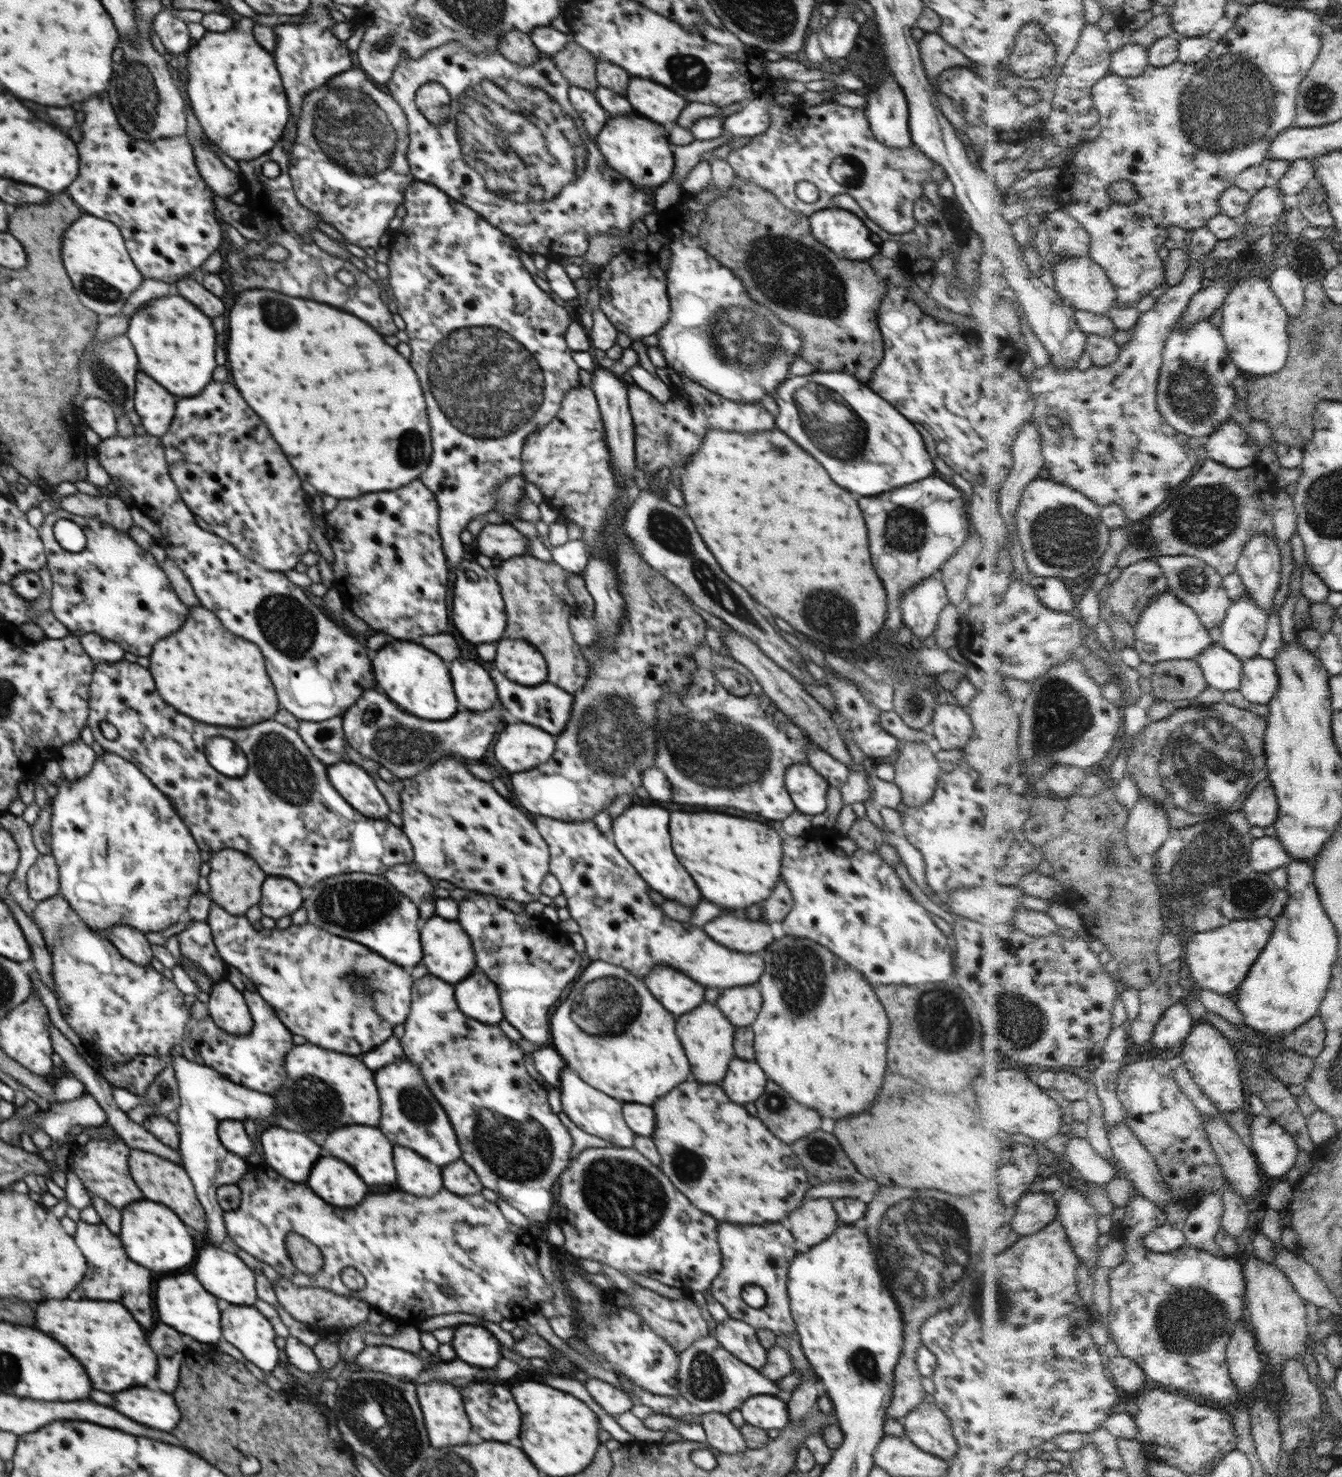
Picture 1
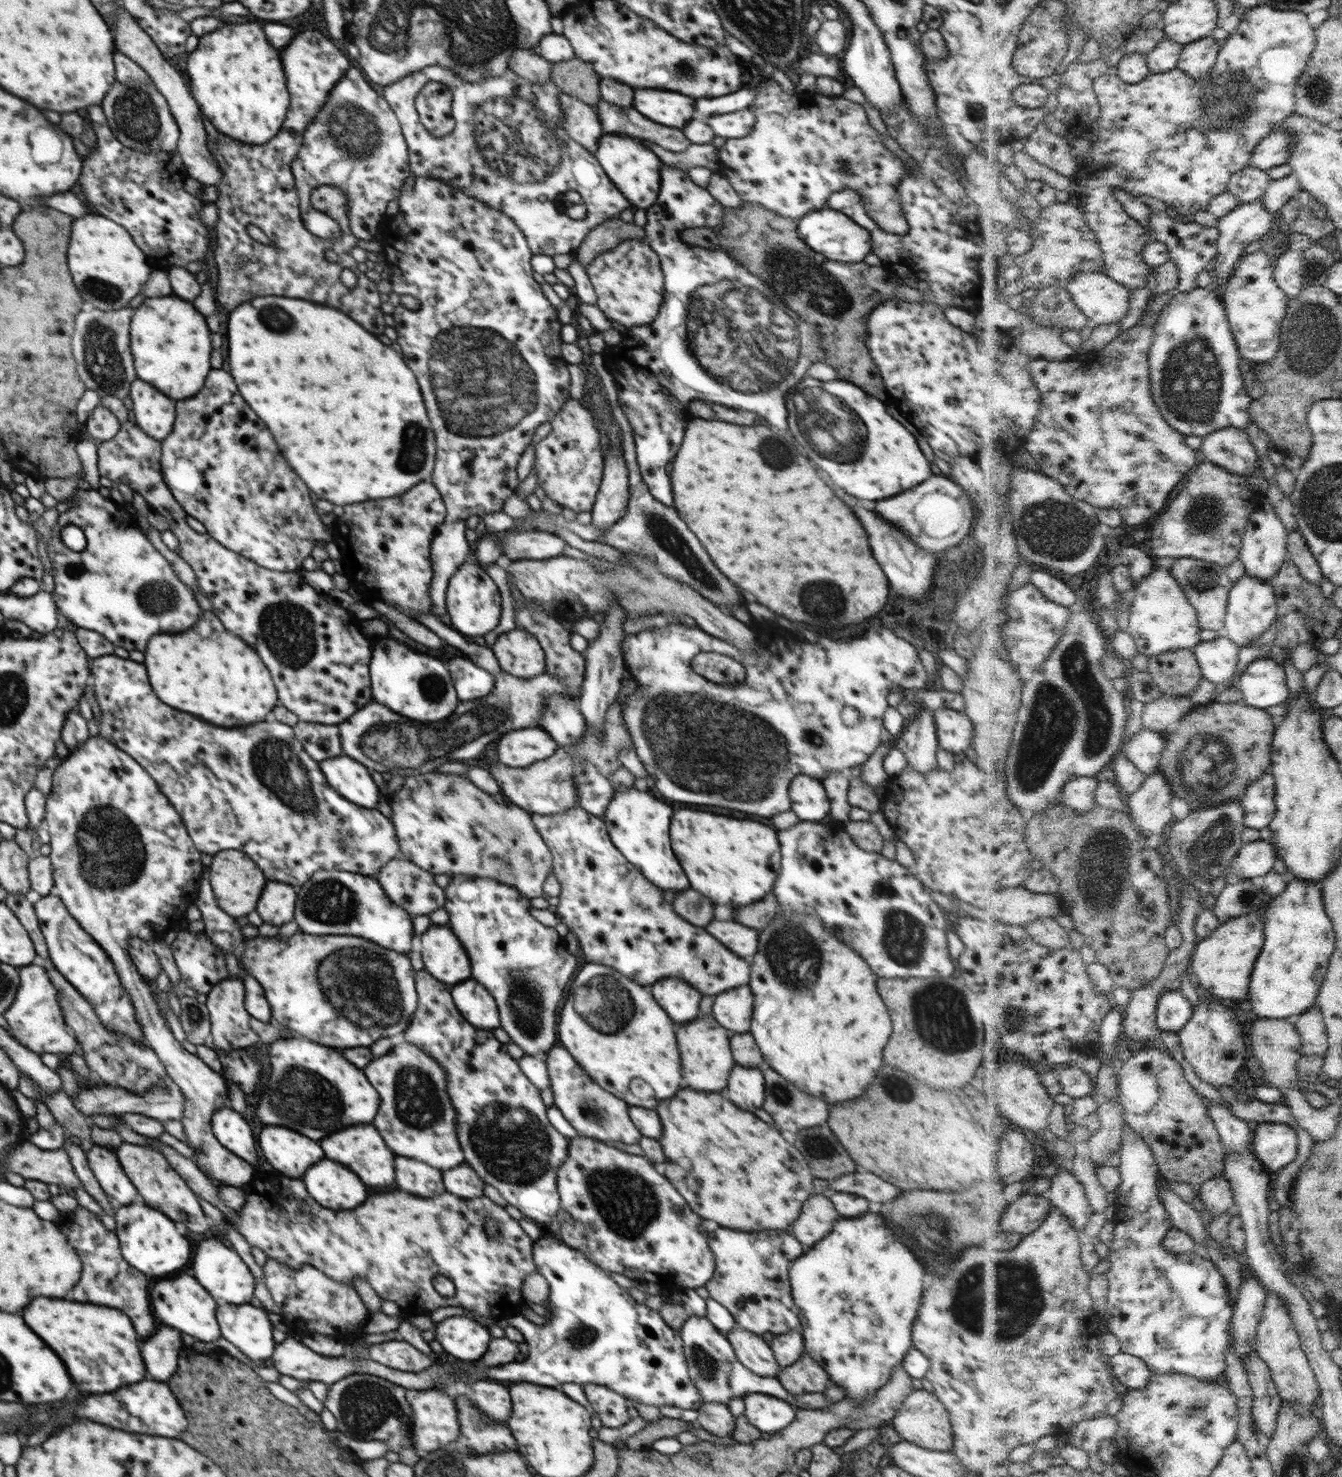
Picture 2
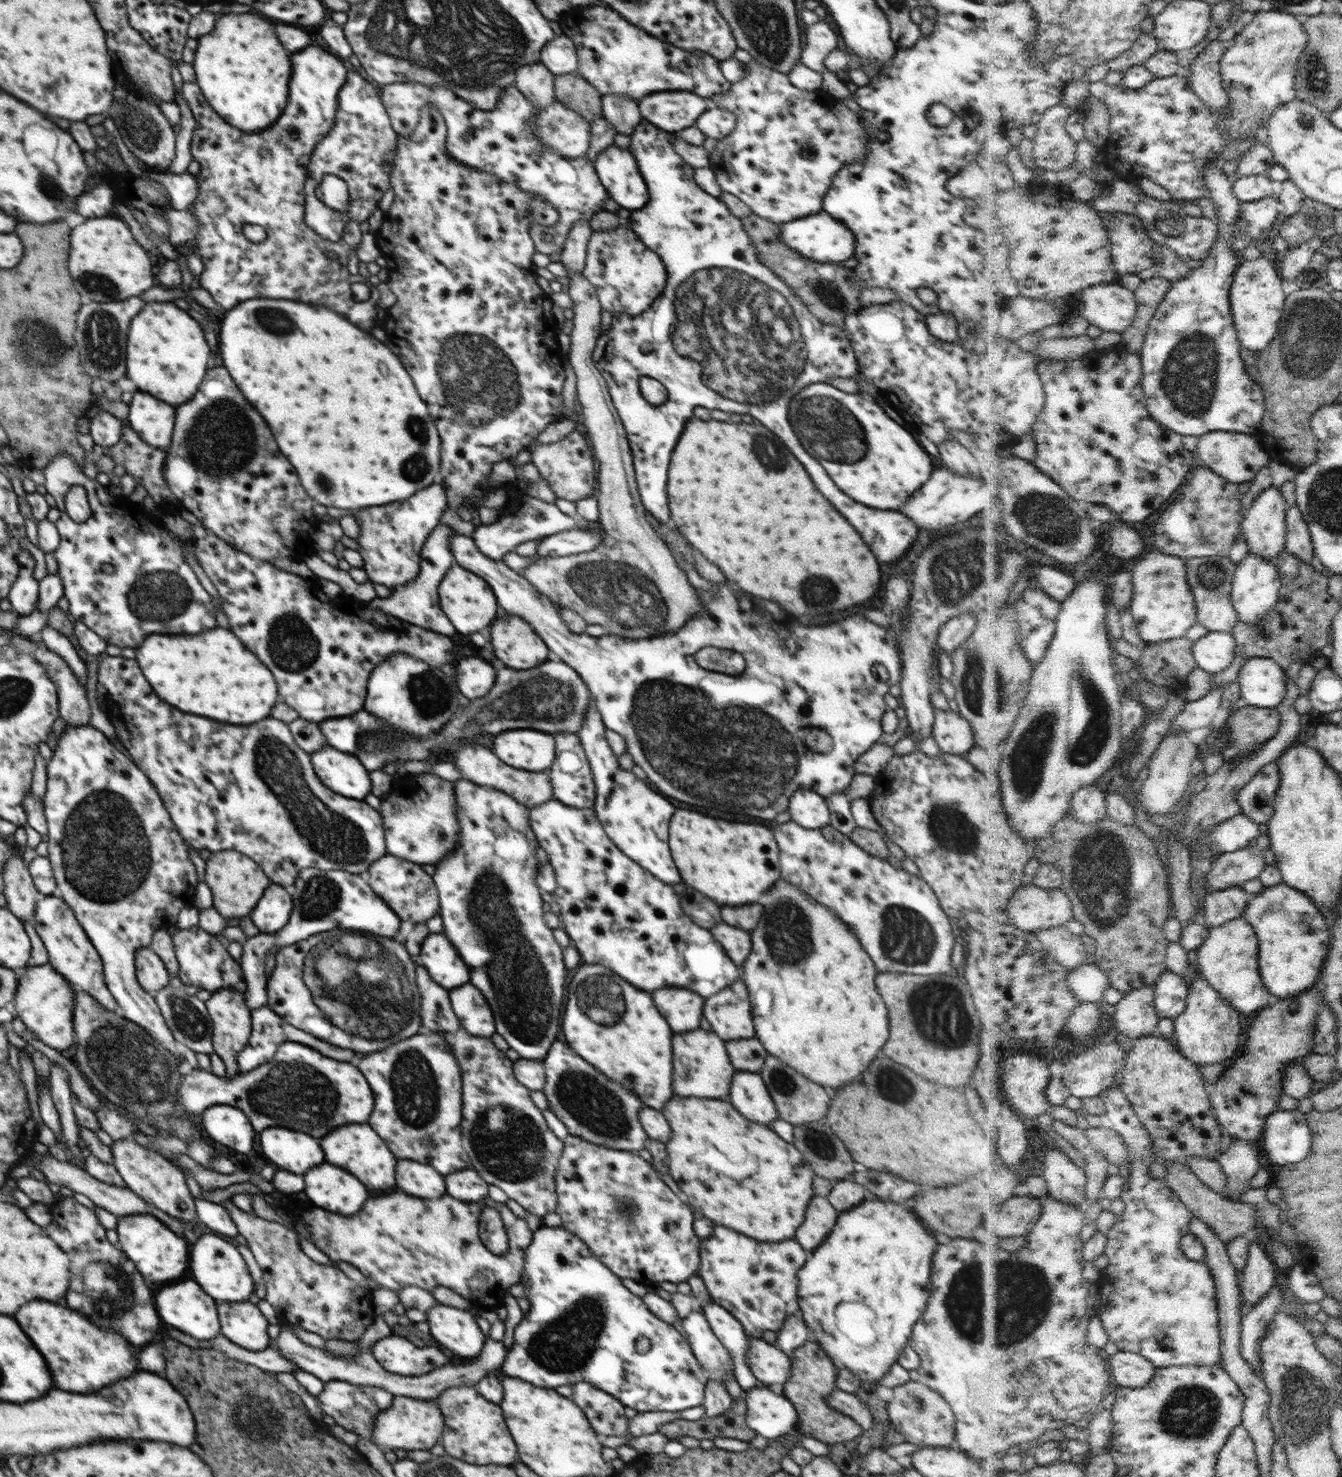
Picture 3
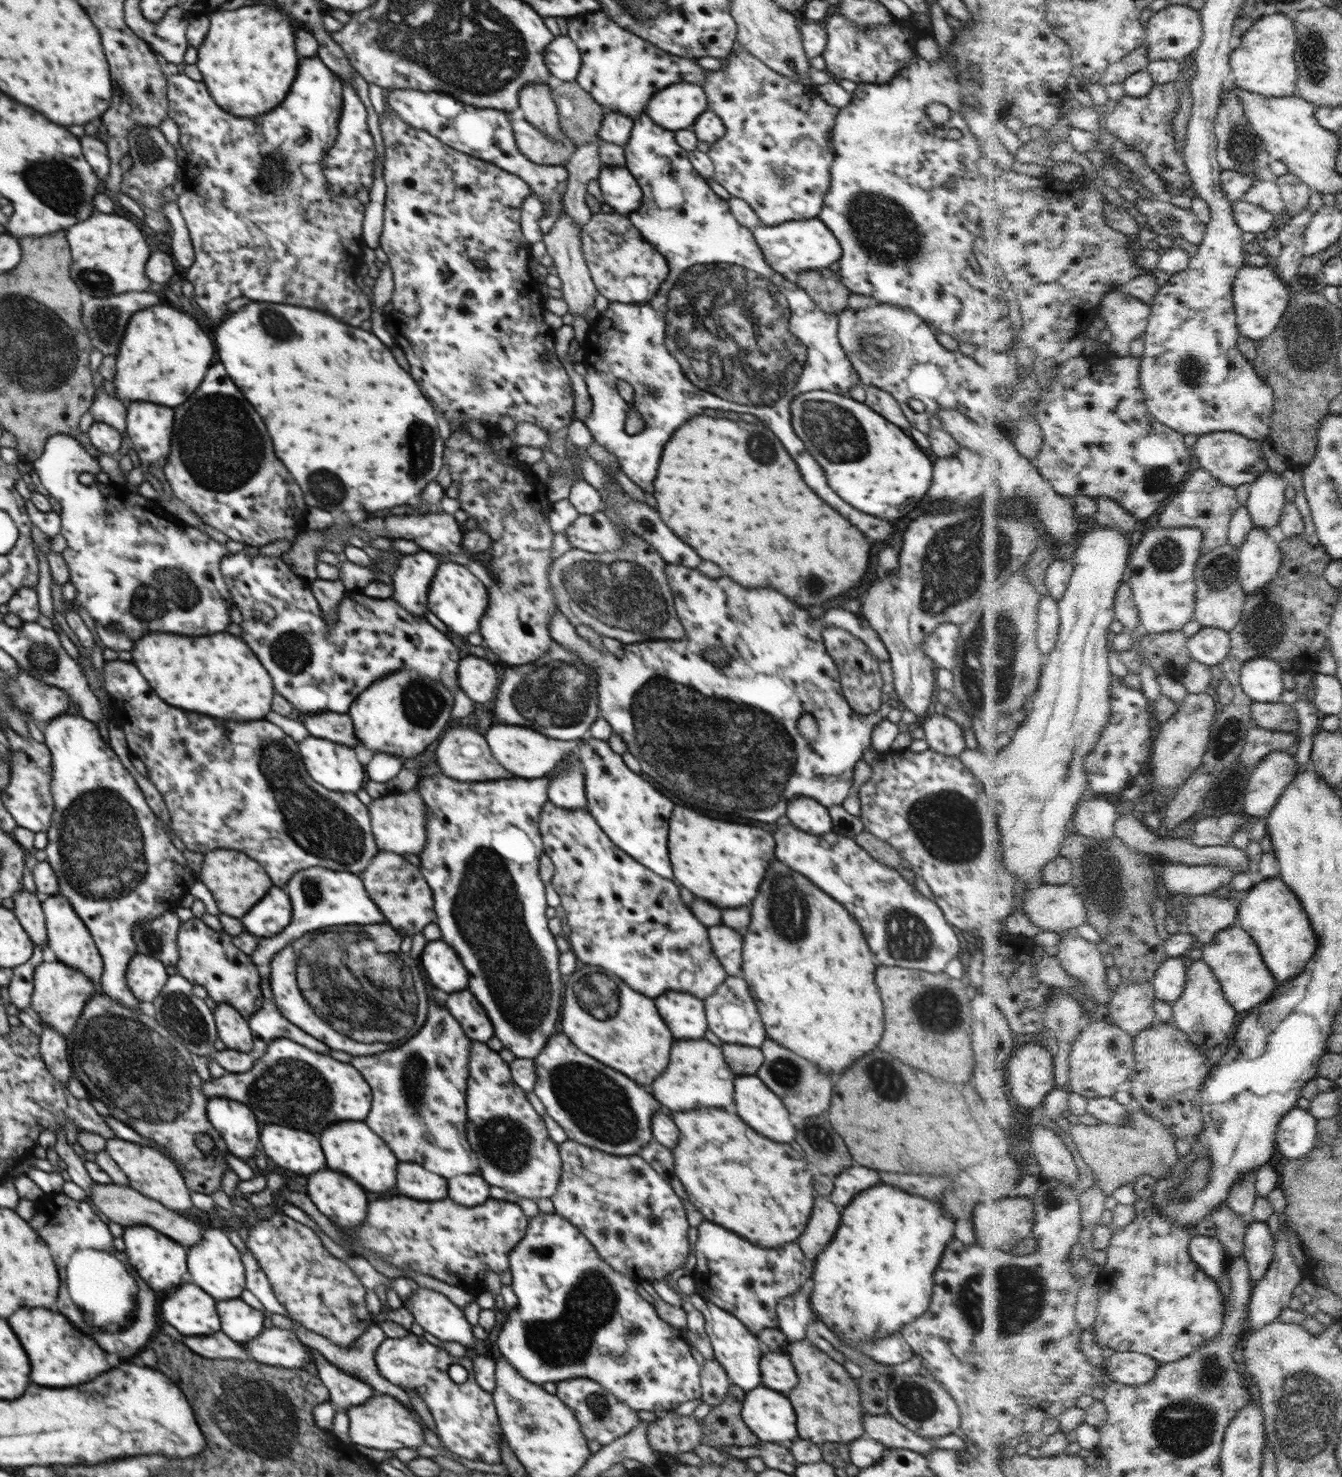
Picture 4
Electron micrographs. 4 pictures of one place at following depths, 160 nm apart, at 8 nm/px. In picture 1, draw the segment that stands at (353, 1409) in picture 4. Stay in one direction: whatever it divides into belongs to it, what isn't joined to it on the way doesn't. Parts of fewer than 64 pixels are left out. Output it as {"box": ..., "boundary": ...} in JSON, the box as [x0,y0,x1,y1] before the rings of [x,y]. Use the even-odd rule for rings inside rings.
{"box":[418,1382,471,1448],"boundary":[[[430,1382],[430,1384],[418,1384],[418,1400],[420,1400],[420,1408],[423,1412],[425,1427],[429,1434],[429,1441],[433,1448],[451,1447],[463,1445],[468,1442],[470,1436],[471,1424],[467,1412],[464,1412],[464,1404],[462,1404],[462,1394],[456,1386],[446,1384],[446,1382]]]}

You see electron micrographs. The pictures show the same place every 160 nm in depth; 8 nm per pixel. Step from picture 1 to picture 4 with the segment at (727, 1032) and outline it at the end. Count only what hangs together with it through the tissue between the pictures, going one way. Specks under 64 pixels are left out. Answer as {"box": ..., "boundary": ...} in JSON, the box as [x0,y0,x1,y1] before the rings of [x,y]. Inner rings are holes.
{"box":[652,1040,736,1114],"boundary":[[[678,1040],[672,1044],[670,1064],[666,1072],[656,1080],[656,1084],[652,1084],[654,1098],[674,1112],[694,1108],[724,1108],[734,1114],[734,1076],[736,1074],[724,1062],[724,1054],[718,1046],[710,1044],[708,1040]]]}

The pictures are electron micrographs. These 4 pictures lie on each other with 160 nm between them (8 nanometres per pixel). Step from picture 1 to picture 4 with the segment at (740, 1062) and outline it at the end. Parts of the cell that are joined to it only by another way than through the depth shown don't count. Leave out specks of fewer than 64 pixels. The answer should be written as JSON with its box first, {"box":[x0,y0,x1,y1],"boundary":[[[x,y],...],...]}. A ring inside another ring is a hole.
{"box":[733,1075,796,1142],"boundary":[[[739,1075],[734,1080],[733,1086],[733,1099],[736,1105],[736,1114],[748,1122],[750,1128],[754,1128],[756,1132],[760,1132],[762,1136],[766,1138],[772,1138],[774,1142],[792,1142],[794,1136],[796,1136],[796,1128],[794,1128],[794,1122],[796,1119],[793,1118],[788,1112],[786,1105],[783,1100],[776,1096],[775,1092],[772,1092],[763,1080],[756,1075]]]}

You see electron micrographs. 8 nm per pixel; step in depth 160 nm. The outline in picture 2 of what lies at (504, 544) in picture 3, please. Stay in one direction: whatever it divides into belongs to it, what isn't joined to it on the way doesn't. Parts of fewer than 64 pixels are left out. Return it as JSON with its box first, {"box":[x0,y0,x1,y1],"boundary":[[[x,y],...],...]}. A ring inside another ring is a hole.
{"box":[473,353,747,612],"boundary":[[[594,353],[592,354],[592,363],[597,370],[599,377],[604,386],[606,398],[610,405],[612,415],[614,415],[617,426],[620,428],[622,436],[622,449],[623,456],[626,460],[626,465],[629,468],[629,496],[630,501],[627,504],[627,511],[625,515],[609,526],[605,530],[599,530],[593,524],[584,526],[577,520],[566,520],[562,514],[546,517],[543,509],[540,511],[532,511],[530,515],[524,518],[516,518],[515,526],[511,530],[504,530],[496,533],[487,533],[485,531],[480,532],[479,539],[473,545],[475,556],[478,556],[478,563],[487,567],[502,556],[503,548],[499,544],[499,538],[502,535],[508,533],[519,533],[524,531],[544,531],[547,533],[555,534],[554,523],[570,529],[574,534],[578,534],[580,538],[584,540],[598,541],[614,548],[622,550],[635,550],[637,554],[643,554],[648,559],[656,561],[657,568],[663,573],[664,576],[675,578],[682,584],[689,584],[696,592],[700,593],[706,600],[712,601],[718,608],[724,612],[728,612],[727,608],[733,606],[733,604],[747,604],[746,594],[740,596],[740,588],[734,586],[716,566],[714,562],[710,560],[708,552],[702,548],[702,544],[698,542],[698,538],[690,532],[690,528],[686,526],[686,522],[680,520],[678,512],[670,506],[664,506],[661,502],[658,502],[652,494],[650,494],[649,488],[644,484],[639,466],[636,460],[636,445],[634,442],[632,428],[624,414],[617,394],[617,388],[612,374],[608,368],[606,368],[606,354]]]}

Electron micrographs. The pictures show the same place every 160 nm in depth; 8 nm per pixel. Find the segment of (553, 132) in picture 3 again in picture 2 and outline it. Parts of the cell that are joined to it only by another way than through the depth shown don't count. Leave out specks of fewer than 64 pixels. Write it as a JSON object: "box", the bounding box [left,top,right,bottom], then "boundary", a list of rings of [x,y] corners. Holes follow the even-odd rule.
{"box":[558,93,603,155],"boundary":[[[564,93],[559,94],[559,99],[564,121],[558,133],[570,144],[576,142],[594,155],[603,134],[596,108]]]}

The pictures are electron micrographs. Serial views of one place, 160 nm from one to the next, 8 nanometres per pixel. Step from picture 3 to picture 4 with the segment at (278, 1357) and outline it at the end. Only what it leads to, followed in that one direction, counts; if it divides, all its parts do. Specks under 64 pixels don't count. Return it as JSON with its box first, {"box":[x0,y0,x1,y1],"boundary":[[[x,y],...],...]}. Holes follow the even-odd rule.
{"box":[184,1330,251,1361],"boundary":[[[221,1330],[212,1334],[212,1336],[186,1336],[184,1344],[188,1346],[193,1353],[200,1354],[209,1359],[228,1359],[250,1361],[251,1358],[247,1350],[241,1343],[232,1340]]]}

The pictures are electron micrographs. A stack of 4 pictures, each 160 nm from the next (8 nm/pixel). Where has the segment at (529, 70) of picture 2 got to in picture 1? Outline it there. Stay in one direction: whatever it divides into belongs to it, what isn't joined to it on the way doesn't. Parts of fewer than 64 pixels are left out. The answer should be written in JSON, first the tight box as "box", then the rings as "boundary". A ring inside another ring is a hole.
{"box":[497,29,540,66],"boundary":[[[516,29],[509,30],[500,37],[497,51],[510,62],[524,66],[531,65],[540,54],[530,35]]]}

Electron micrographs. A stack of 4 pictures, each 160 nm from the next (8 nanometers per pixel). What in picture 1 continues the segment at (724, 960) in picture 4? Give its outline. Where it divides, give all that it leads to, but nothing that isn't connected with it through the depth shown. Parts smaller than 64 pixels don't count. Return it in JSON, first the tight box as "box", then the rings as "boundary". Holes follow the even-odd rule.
{"box":[702,914,773,953],"boundary":[[[732,914],[713,918],[702,929],[718,944],[741,953],[760,953],[773,942],[770,924],[740,920]]]}

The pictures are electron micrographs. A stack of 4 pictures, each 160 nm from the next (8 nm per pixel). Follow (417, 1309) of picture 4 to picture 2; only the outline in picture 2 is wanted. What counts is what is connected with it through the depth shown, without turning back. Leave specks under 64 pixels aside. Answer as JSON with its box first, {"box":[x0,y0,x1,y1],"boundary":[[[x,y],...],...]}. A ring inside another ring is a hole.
{"box":[435,1316,490,1363],"boundary":[[[452,1316],[436,1324],[435,1339],[448,1354],[474,1363],[480,1360],[490,1344],[489,1329],[464,1316]]]}

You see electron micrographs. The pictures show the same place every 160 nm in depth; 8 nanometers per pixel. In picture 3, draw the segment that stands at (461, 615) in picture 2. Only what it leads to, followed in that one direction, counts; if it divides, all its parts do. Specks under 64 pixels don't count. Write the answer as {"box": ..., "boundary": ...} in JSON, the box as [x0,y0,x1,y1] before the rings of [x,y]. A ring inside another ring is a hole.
{"box":[438,564,499,636],"boundary":[[[454,564],[448,569],[439,584],[438,592],[441,609],[456,628],[457,634],[460,632],[468,636],[473,632],[486,633],[497,618],[499,604],[491,586],[480,576],[461,566]]]}

